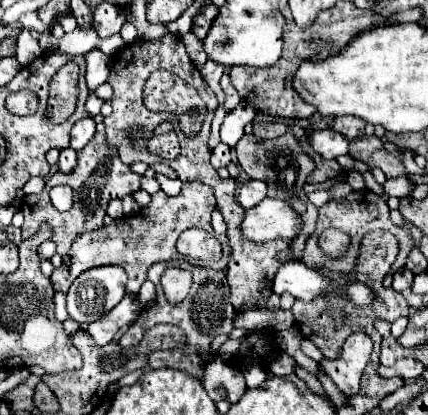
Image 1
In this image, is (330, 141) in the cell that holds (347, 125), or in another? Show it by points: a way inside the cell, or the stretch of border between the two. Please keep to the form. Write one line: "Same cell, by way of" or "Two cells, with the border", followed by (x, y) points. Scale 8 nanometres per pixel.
Two cells, with the border (328, 125), (335, 132), (338, 132), (339, 134), (346, 136), (350, 141)

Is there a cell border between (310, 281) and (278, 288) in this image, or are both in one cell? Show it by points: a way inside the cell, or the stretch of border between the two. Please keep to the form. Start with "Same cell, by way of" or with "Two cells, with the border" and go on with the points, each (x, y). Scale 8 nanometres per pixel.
Same cell, by way of (294, 286)

